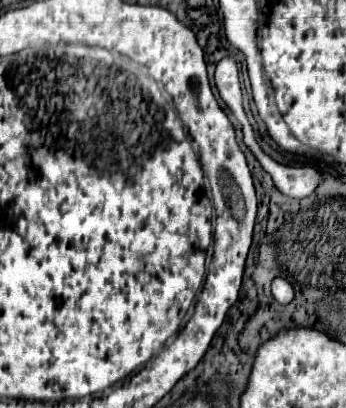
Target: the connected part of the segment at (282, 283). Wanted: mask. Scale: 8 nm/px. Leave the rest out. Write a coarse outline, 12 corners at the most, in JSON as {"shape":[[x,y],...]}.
{"shape":[[282,277],[272,281],[272,295],[286,305],[294,299],[292,285]]}

